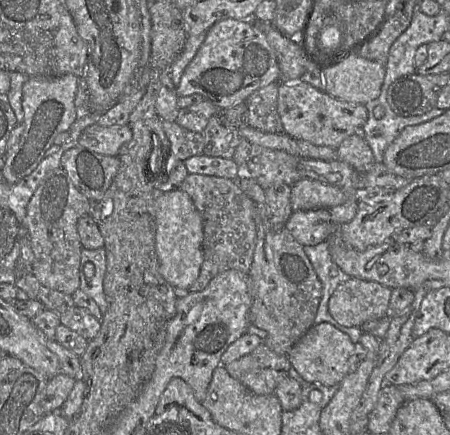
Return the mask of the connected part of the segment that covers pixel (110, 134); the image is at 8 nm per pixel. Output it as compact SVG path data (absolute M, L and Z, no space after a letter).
M93 124L82 131L78 145L103 155L118 156L132 137L132 129L128 125L105 127Z

